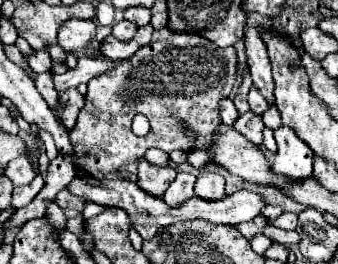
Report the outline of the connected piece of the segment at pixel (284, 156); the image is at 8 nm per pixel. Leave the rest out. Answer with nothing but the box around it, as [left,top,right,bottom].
[272,127,314,179]

